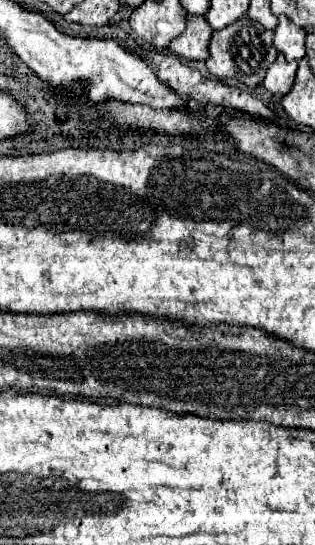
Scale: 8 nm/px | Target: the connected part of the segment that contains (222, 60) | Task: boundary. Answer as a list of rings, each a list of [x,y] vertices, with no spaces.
[[[240,17],[234,23],[226,25],[220,31],[214,31],[212,41],[210,41],[210,57],[206,59],[206,67],[208,71],[218,77],[218,79],[234,79],[250,89],[254,89],[256,85],[262,83],[268,67],[274,63],[278,51],[272,43],[274,31],[264,29],[260,23],[252,21],[250,17]]]

